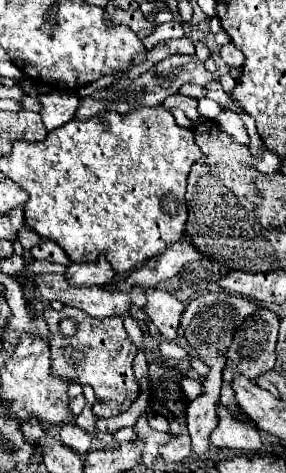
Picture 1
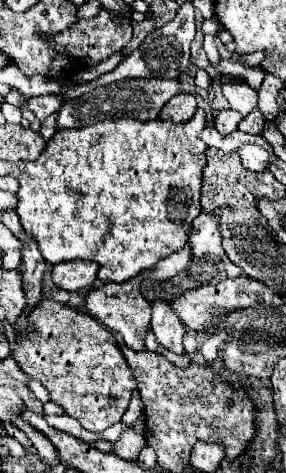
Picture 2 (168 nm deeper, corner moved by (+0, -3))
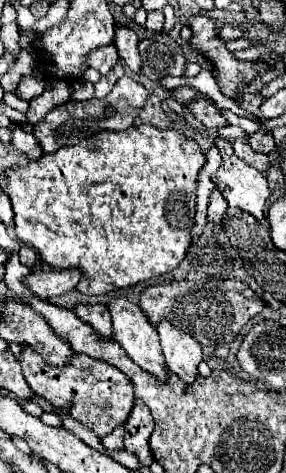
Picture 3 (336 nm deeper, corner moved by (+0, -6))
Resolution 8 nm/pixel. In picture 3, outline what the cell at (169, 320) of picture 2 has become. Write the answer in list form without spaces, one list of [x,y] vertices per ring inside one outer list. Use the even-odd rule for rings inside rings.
[[[168,319],[158,323],[158,333],[170,371],[174,371],[184,383],[192,383],[198,375],[196,365],[202,361],[200,343],[192,337],[192,333],[174,327]]]

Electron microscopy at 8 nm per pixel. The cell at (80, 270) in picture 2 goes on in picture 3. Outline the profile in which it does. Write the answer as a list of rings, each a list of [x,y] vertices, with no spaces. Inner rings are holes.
[[[54,269],[54,271],[40,271],[40,273],[30,273],[26,277],[26,285],[32,289],[34,295],[42,299],[50,299],[54,295],[64,295],[68,291],[76,289],[76,283],[80,281],[82,271],[80,269]]]

